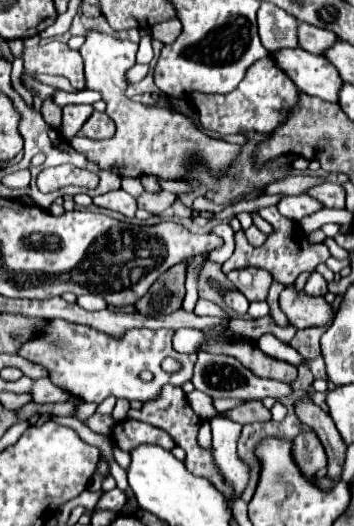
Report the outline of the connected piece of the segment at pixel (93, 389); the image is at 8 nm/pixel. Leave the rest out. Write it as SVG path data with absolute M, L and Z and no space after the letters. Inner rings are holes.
M53 319L47 329L45 337L37 337L33 341L27 341L19 355L39 363L49 369L51 381L63 389L67 389L73 397L87 401L87 403L101 403L105 397L117 397L127 401L141 401L147 403L147 399L157 399L163 385L171 383L175 387L181 387L183 383L191 381L191 371L195 365L195 353L183 355L177 353L171 345L173 331L171 329L129 329L121 337L107 335L103 331L97 331L87 325L69 323L63 319ZM165 357L177 359L183 369L179 373L165 373L161 369L161 361ZM151 371L155 379L151 383L143 383L139 373Z

